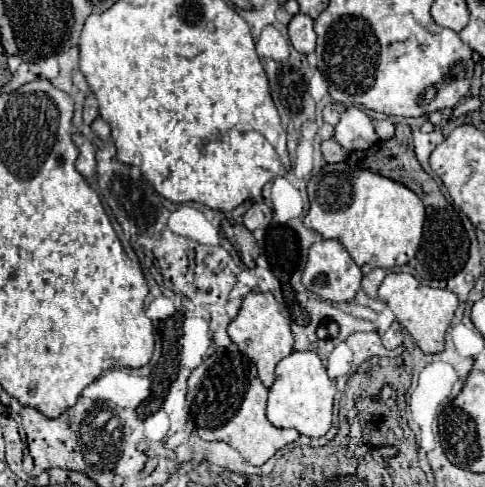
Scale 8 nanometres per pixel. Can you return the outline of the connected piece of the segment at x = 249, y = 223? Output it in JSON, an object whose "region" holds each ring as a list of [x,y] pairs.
{"region":[[[262,201],[254,203],[254,205],[244,213],[244,225],[246,225],[250,231],[254,231],[254,229],[266,229],[270,223],[272,223],[272,209],[270,209],[266,203],[262,203]]]}

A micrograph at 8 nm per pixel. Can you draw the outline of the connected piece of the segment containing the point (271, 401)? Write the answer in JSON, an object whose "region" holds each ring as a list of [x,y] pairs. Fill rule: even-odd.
{"region":[[[292,351],[276,365],[276,381],[268,393],[266,417],[274,427],[294,427],[312,439],[328,433],[332,425],[332,401],[336,395],[334,381],[328,379],[320,357],[314,351]]]}

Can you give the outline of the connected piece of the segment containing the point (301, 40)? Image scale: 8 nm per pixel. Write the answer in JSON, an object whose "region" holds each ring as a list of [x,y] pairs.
{"region":[[[296,13],[288,23],[288,35],[290,35],[290,43],[296,51],[300,51],[304,55],[314,51],[316,33],[314,33],[312,17],[308,17],[304,13]]]}

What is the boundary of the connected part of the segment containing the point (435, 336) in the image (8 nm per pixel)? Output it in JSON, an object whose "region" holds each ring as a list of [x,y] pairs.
{"region":[[[388,273],[378,287],[378,299],[382,299],[394,311],[396,321],[412,335],[424,353],[438,353],[444,349],[444,333],[458,307],[458,297],[452,291],[422,285],[410,273]]]}

